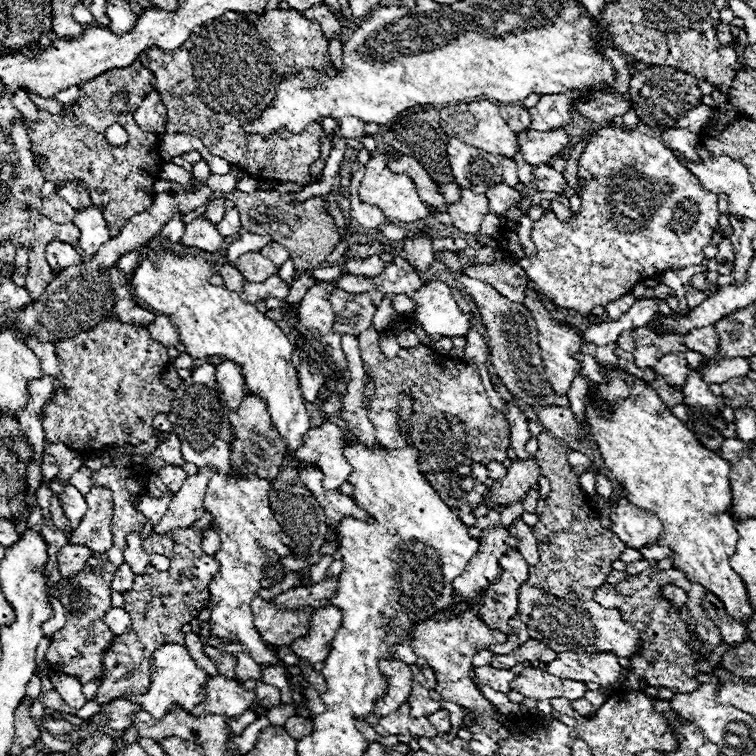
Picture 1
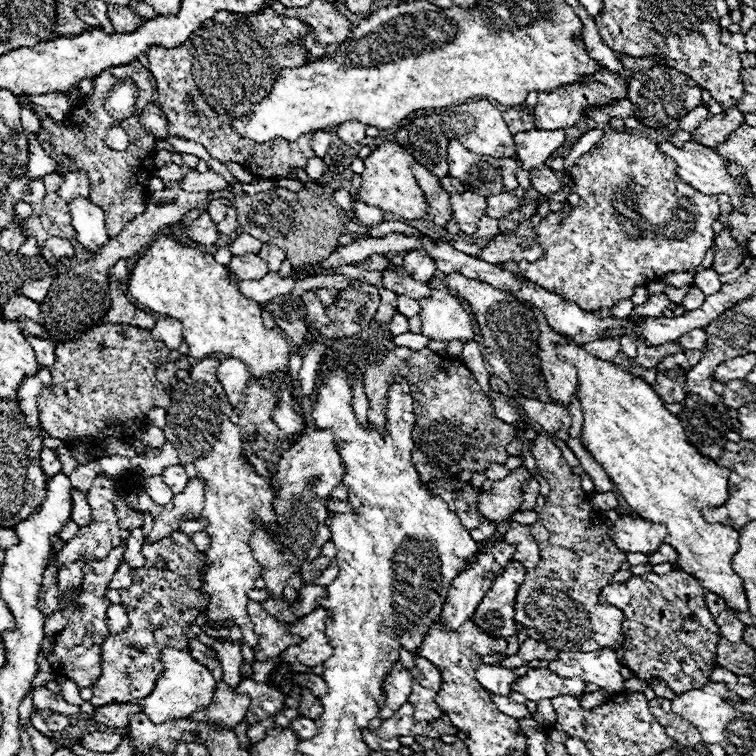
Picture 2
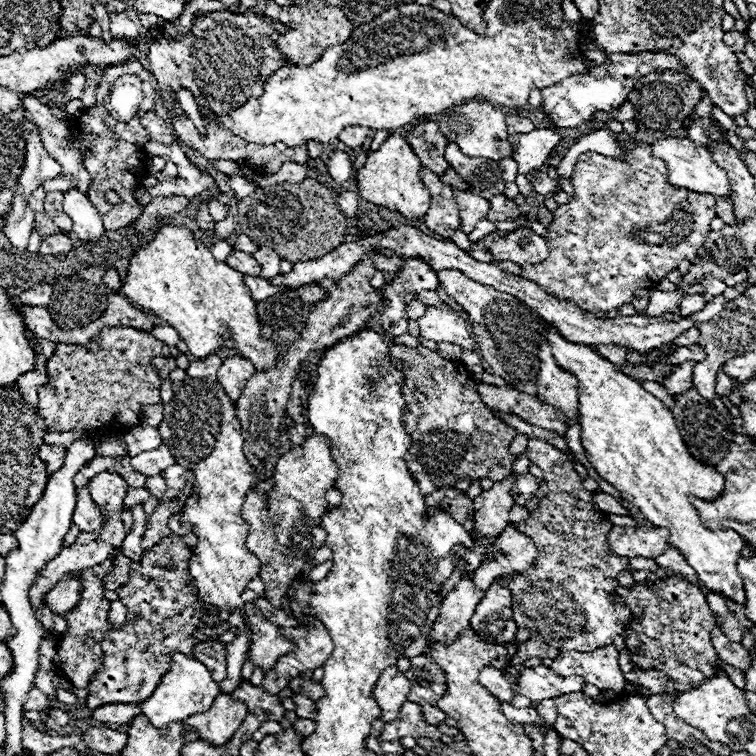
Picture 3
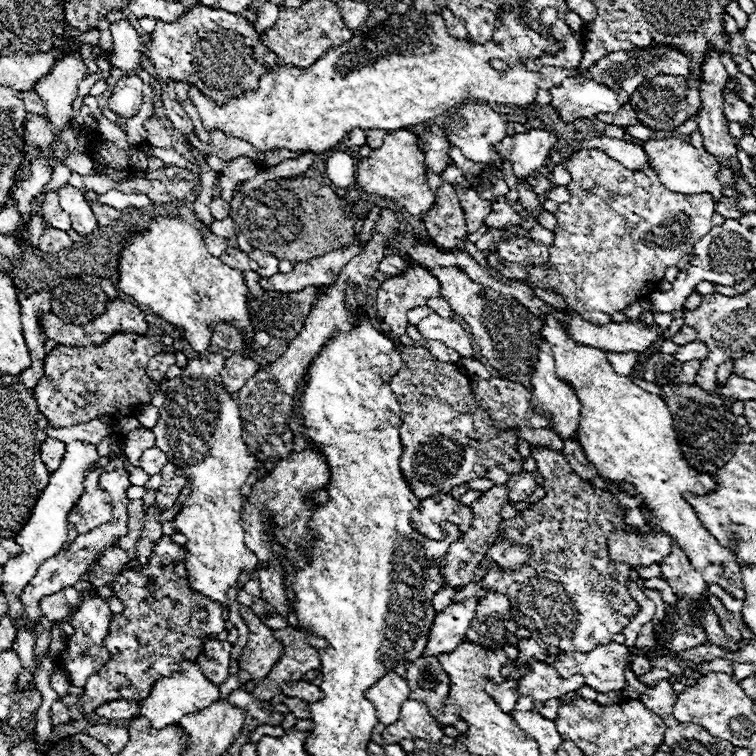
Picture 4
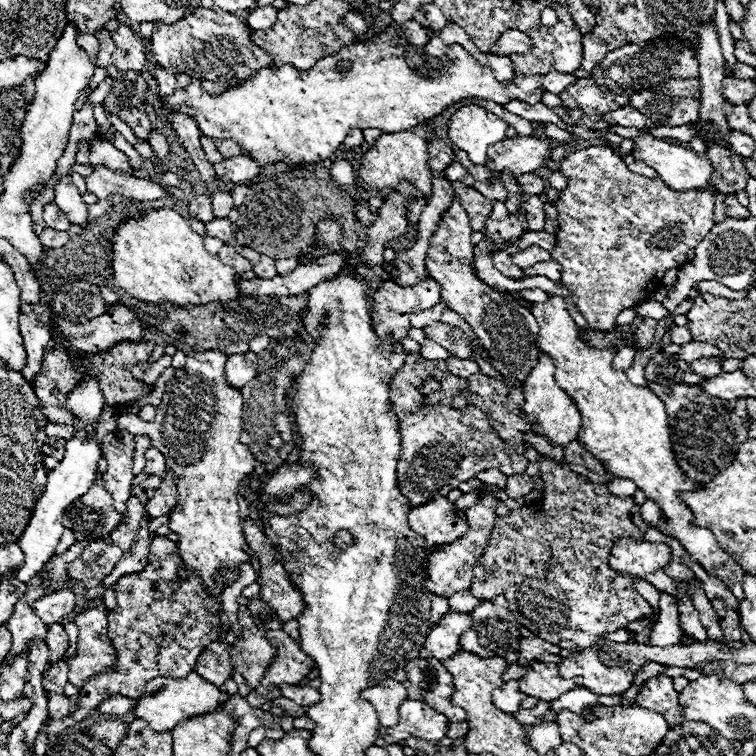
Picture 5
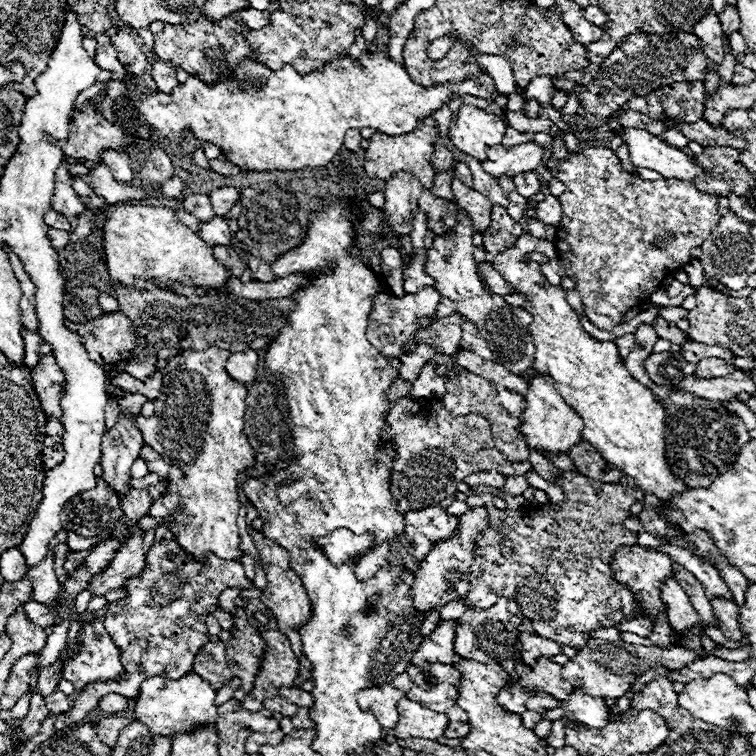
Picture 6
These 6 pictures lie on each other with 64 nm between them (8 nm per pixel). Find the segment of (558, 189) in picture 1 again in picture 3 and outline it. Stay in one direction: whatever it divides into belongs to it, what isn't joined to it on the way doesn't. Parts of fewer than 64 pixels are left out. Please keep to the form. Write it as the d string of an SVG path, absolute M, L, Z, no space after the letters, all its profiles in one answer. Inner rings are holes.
M532 172L530 174L530 184L538 194L544 194L544 196L554 194L558 190L558 182L544 172Z

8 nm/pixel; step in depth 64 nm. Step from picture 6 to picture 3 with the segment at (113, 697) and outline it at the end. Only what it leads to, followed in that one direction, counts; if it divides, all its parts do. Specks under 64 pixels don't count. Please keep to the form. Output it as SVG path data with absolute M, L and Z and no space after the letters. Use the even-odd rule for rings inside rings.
M108 704L108 706L100 706L94 710L94 718L98 722L104 724L116 724L116 726L124 726L128 724L134 716L138 716L142 710L138 704Z

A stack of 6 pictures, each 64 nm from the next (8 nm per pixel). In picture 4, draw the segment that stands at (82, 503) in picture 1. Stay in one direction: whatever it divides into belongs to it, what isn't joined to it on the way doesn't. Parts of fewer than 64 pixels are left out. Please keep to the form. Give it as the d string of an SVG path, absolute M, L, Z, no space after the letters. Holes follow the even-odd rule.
M102 470L90 472L84 482L84 492L72 508L72 514L68 516L70 524L78 530L78 534L90 532L112 520L112 504L108 504L108 494L96 488L96 480L100 474Z

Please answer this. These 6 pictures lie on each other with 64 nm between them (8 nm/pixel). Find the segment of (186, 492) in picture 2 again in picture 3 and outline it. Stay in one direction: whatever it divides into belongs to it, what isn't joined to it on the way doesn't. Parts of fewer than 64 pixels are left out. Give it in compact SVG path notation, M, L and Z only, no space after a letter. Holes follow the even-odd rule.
M190 492L182 502L178 498L172 498L168 502L162 502L156 506L150 522L146 524L146 532L144 532L144 538L142 538L142 550L148 550L152 548L156 542L160 542L164 536L170 534L170 528L168 528L168 520L170 516L174 516L176 512L180 512L180 508L186 504L188 498L192 498L194 492Z

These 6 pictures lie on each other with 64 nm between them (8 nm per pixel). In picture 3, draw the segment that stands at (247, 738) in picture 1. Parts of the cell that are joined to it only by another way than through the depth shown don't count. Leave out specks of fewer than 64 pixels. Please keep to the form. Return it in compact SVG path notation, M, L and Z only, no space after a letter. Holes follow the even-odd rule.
M264 722L254 734L252 734L252 740L256 740L256 742L262 742L262 738L266 736L266 734L278 734L278 732L282 732L282 726L278 724L278 722Z

